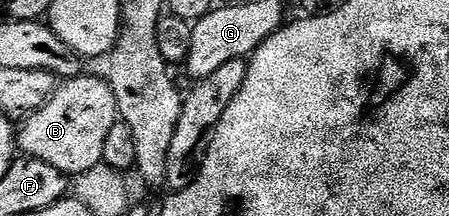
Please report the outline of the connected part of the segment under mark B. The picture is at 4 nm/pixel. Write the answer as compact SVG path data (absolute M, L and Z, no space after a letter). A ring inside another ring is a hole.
M84 73L60 82L58 91L41 109L22 120L17 131L17 147L26 158L45 161L53 169L74 177L103 161L109 129L120 122L117 97L106 78Z

